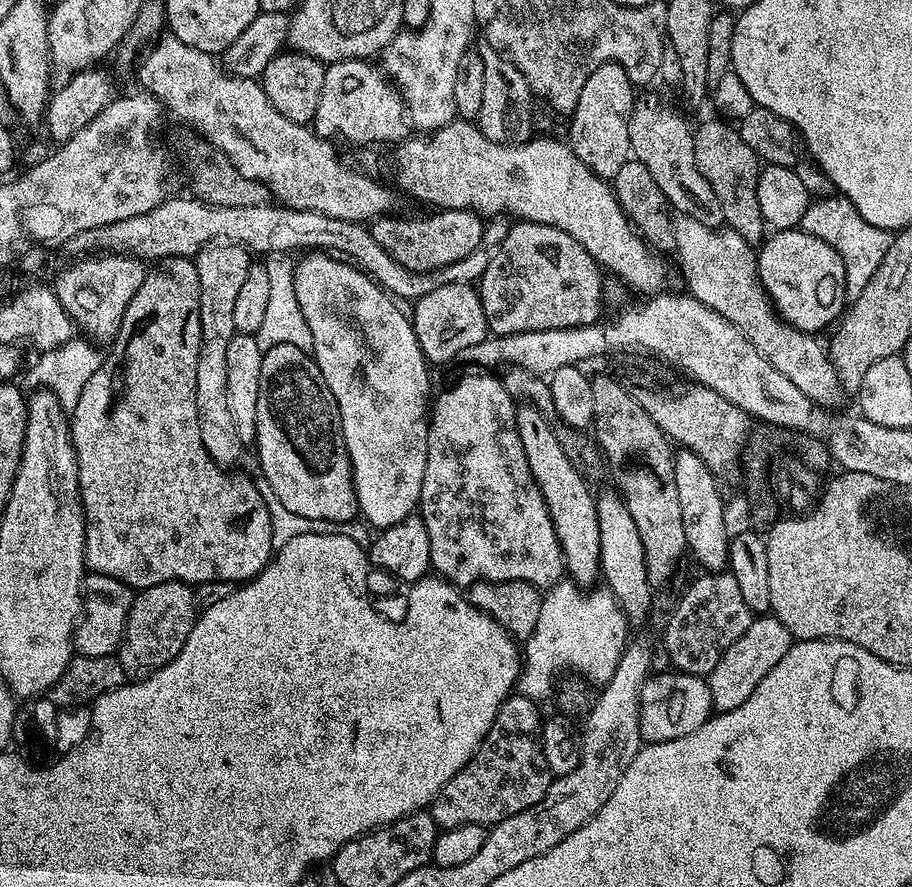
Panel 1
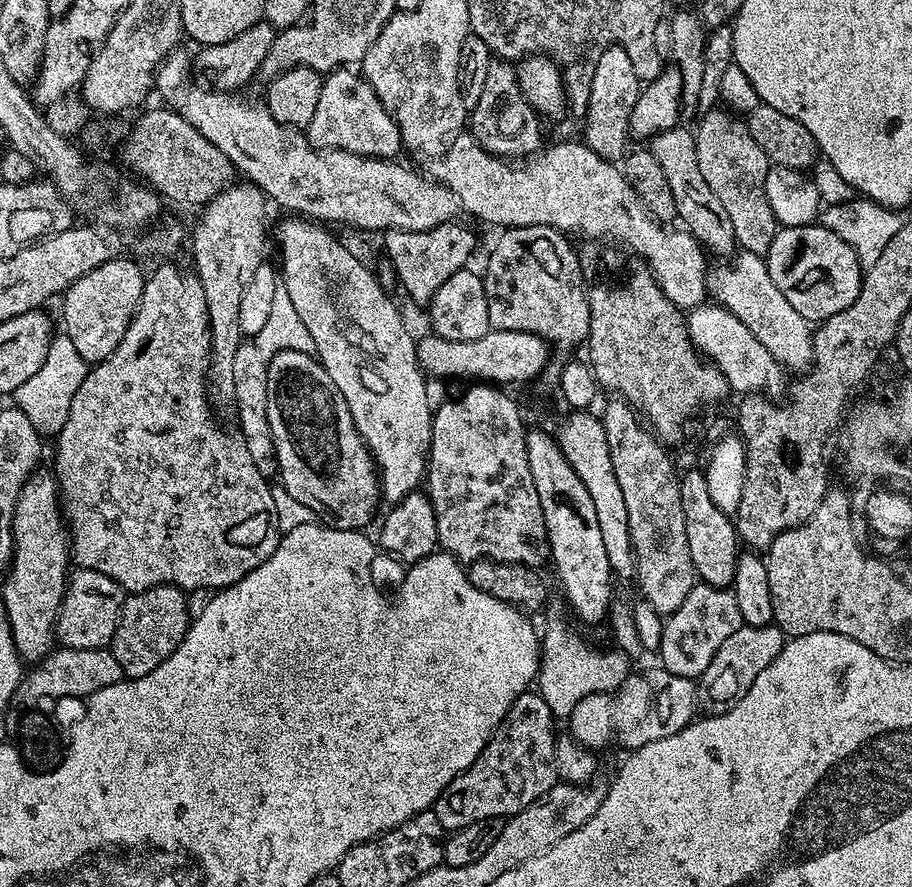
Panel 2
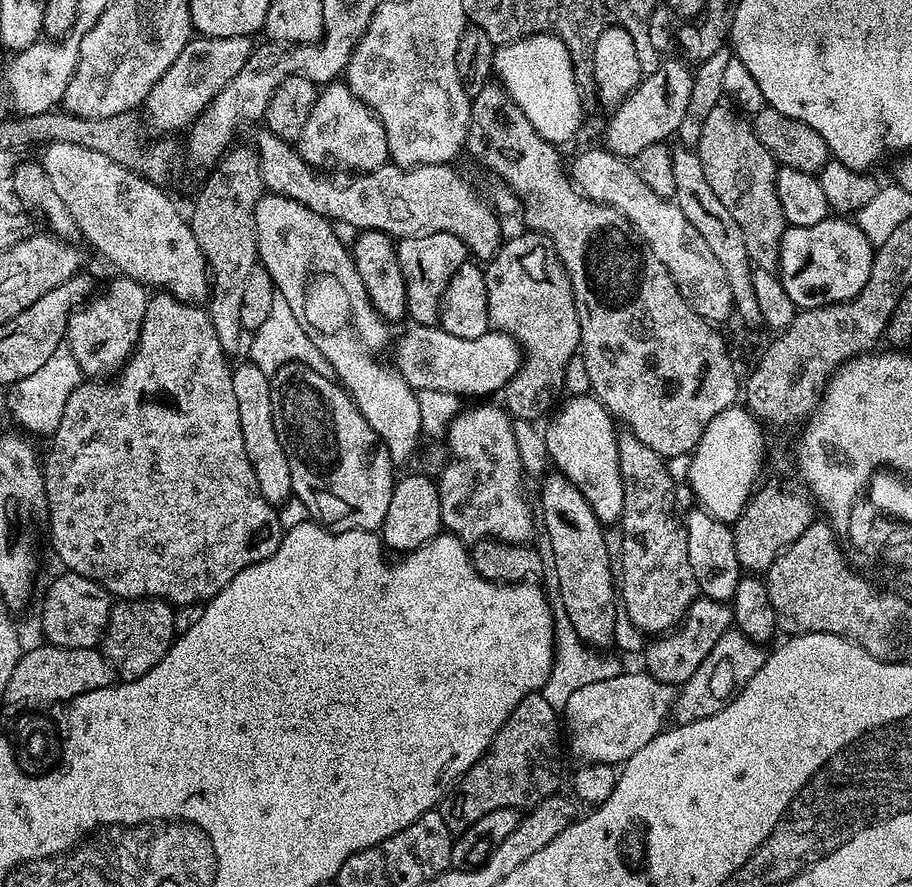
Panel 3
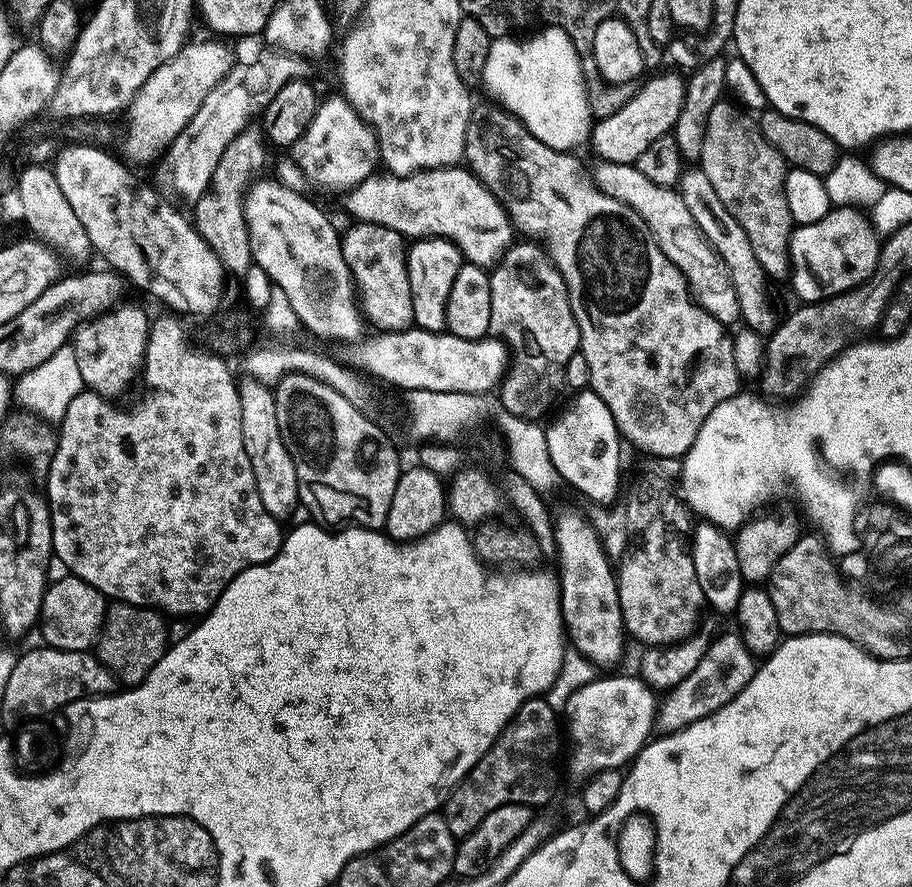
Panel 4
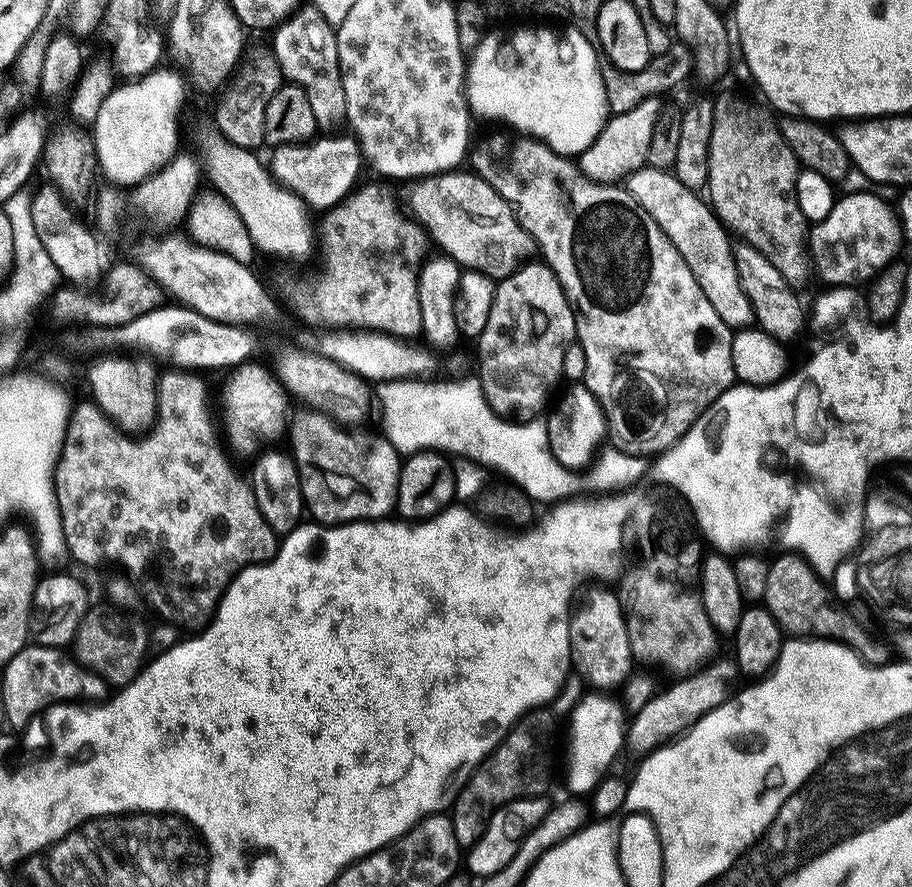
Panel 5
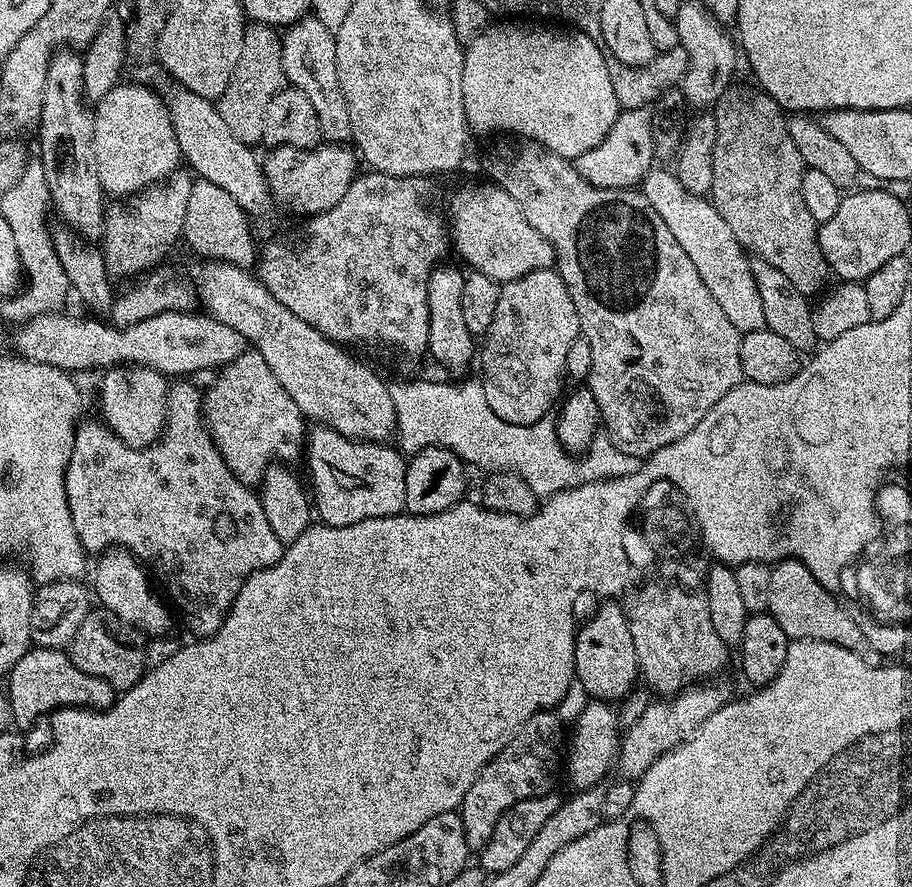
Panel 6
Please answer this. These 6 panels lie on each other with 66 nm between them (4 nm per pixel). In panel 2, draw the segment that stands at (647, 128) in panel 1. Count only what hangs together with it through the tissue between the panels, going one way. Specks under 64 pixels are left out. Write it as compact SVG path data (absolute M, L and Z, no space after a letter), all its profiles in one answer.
M677 126L651 137L650 149L670 182L678 220L684 223L681 225L691 232L705 249L717 252L720 258L731 257L738 248L734 222L730 222L730 214L726 214L722 201L715 196L714 190L710 190L706 178L702 178L702 170L698 167L695 135L689 129L687 132L684 126Z

